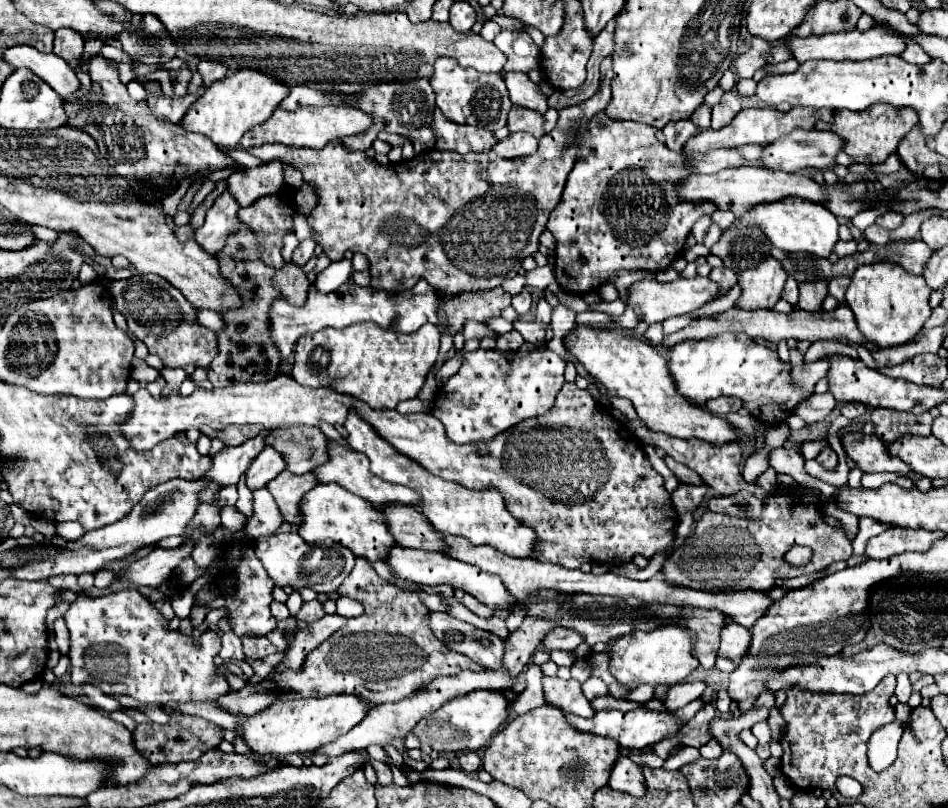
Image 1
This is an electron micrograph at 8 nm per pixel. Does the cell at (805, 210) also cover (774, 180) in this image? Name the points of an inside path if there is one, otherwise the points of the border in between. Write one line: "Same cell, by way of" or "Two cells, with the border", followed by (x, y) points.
Two cells, with the border (736, 218), (743, 217), (753, 206), (760, 203), (777, 201), (791, 196), (824, 204), (837, 217)

